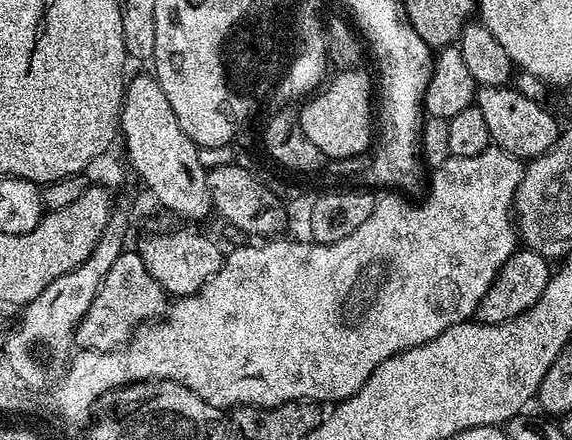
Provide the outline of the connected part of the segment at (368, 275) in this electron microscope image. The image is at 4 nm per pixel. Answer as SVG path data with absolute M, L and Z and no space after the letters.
M491 145L475 157L450 157L447 161L443 161L443 165L439 165L432 172L427 194L420 201L410 201L401 193L378 194L371 217L367 217L367 221L363 221L363 225L359 225L355 233L343 237L343 241L296 243L293 239L273 237L268 241L249 241L246 247L235 248L230 255L228 252L224 256L215 277L211 277L209 282L204 283L195 293L174 298L168 304L167 314L164 317L141 324L130 339L117 350L78 350L69 360L69 365L65 368L65 376L55 387L55 392L57 391L55 407L60 418L64 419L66 415L73 415L73 419L85 419L85 411L97 405L108 391L115 391L119 387L128 387L131 383L143 383L151 379L166 379L182 383L187 389L191 389L191 393L203 397L207 405L215 405L222 409L236 409L240 406L277 407L280 403L290 403L296 399L316 401L321 405L340 403L341 400L354 395L371 377L371 373L375 373L375 369L383 365L383 361L387 361L387 357L398 355L400 351L406 351L415 345L423 345L439 337L439 333L472 320L476 316L477 306L487 293L487 289L493 284L494 277L519 247L519 233L515 228L515 196L521 188L522 170L522 160L502 151L496 145Z

